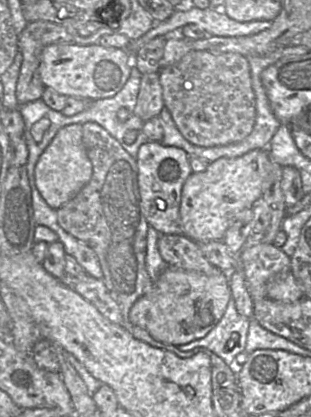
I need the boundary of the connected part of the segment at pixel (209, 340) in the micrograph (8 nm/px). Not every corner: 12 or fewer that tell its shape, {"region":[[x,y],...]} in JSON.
{"region":[[232,299],[203,338],[177,346],[204,348],[230,366],[244,352],[250,319]]}

